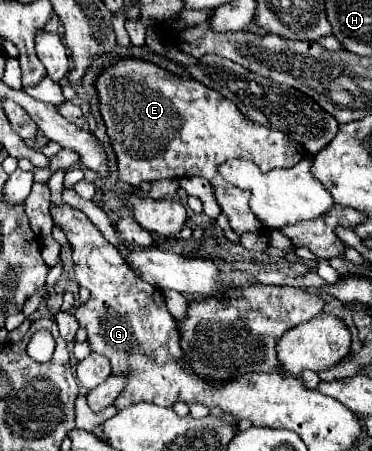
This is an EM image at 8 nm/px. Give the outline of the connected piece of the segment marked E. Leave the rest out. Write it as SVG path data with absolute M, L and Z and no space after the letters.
M122 59L110 69L104 69L102 75L96 79L96 89L100 95L100 113L106 123L112 147L118 157L118 173L120 179L138 187L142 181L156 181L156 179L182 179L182 177L204 177L212 189L216 203L220 205L222 213L228 217L230 227L242 235L242 233L260 233L262 223L254 213L250 211L250 191L244 191L232 183L228 183L220 173L218 167L224 161L230 159L250 159L254 161L260 171L270 171L276 167L292 167L300 163L306 155L304 147L300 143L294 143L290 137L282 135L282 131L274 131L270 127L260 127L256 123L246 121L246 117L230 103L230 99L222 97L220 93L214 93L210 87L194 81L176 77L152 63L146 63L142 59Z

